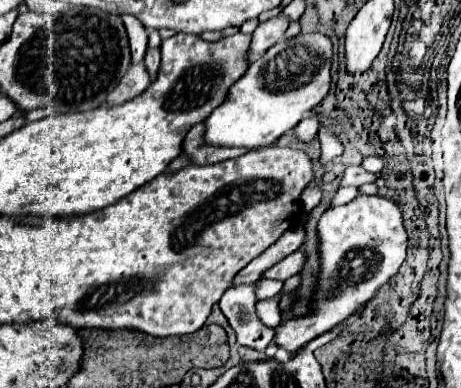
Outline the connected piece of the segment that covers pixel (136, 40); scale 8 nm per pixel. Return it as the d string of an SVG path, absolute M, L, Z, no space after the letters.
M122 16L124 24L126 24L126 32L130 38L130 50L132 50L132 64L134 62L142 62L146 56L146 48L148 48L148 34L144 30L144 26L140 24L140 20L136 20L134 16Z

